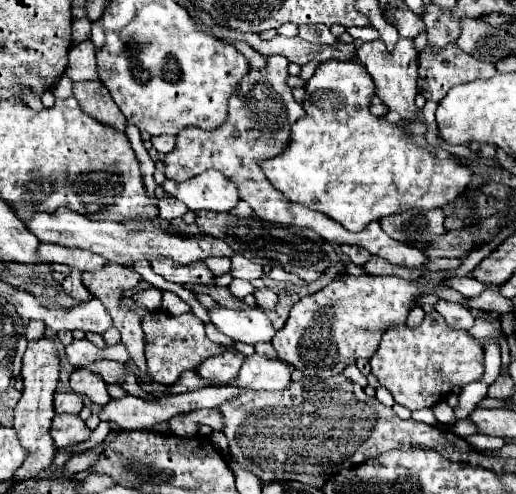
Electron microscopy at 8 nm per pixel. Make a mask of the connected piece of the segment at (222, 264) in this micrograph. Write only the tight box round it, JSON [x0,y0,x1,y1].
[206,259,230,277]

